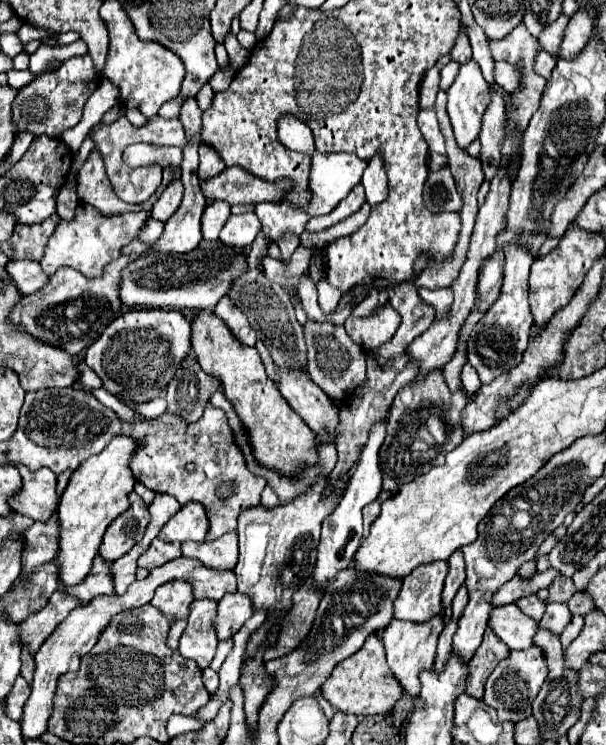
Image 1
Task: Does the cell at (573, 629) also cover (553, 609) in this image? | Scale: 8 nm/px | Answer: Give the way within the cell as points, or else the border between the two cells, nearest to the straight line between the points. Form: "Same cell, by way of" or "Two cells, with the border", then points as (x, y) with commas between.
Two cells, with the border (557, 639), (564, 632), (566, 626), (568, 626), (568, 624), (571, 623), (570, 621), (572, 620), (573, 615)

